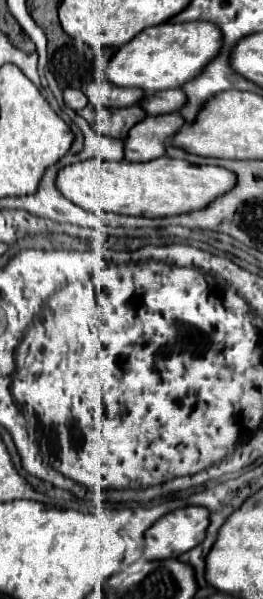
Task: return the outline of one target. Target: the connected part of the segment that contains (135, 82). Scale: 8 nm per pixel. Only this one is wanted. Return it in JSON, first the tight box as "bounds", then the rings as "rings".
{"bounds":[106,21,222,93],"rings":[[[190,21],[190,23],[160,23],[150,29],[140,31],[132,41],[122,45],[112,59],[106,63],[106,79],[116,87],[138,87],[144,93],[156,93],[164,89],[182,87],[184,81],[190,81],[216,57],[220,51],[222,33],[216,25],[208,21]]]}

